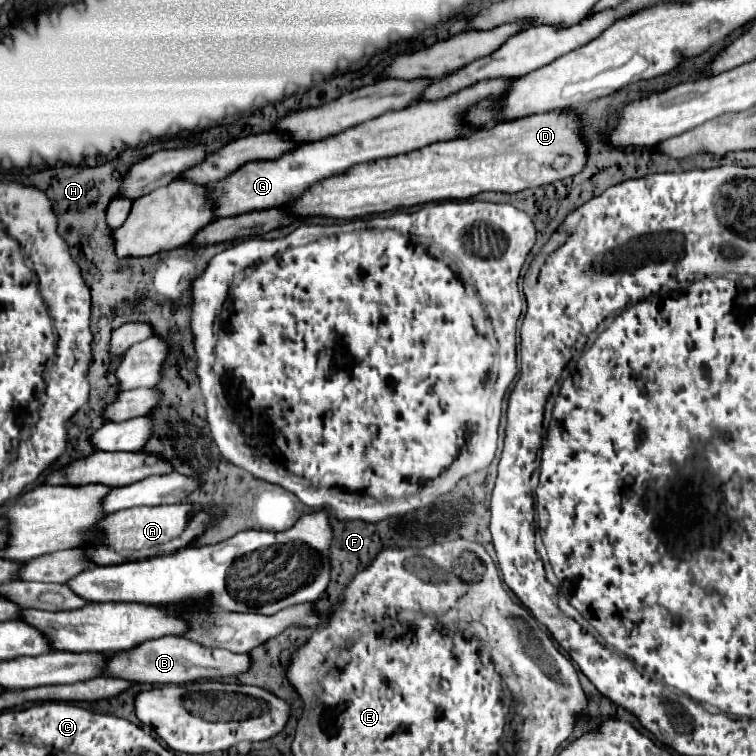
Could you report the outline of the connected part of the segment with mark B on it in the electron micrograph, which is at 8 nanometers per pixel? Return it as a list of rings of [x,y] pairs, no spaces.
[[[158,638],[148,640],[128,652],[118,652],[108,662],[108,674],[116,678],[126,678],[134,682],[150,682],[150,684],[188,684],[198,680],[226,678],[238,676],[250,670],[250,654],[234,654],[222,648],[200,646],[188,638]]]

